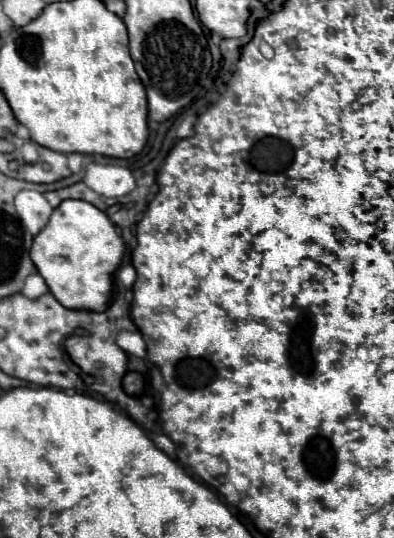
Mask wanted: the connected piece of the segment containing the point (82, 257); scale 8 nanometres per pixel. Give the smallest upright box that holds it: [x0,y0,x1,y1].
[31,199,123,313]

